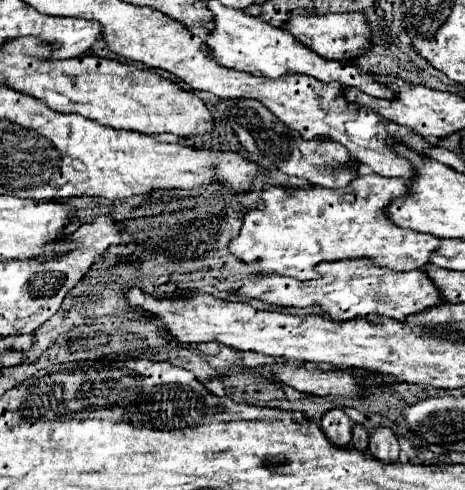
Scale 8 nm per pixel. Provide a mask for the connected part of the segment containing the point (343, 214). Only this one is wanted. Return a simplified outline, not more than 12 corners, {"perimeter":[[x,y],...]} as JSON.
{"perimeter":[[405,181],[263,185],[229,253],[315,279],[321,261],[391,271],[429,263],[433,235],[383,207]]}

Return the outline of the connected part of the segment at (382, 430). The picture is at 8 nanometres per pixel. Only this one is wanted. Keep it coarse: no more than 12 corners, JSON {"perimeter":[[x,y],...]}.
{"perimeter":[[389,427],[369,431],[369,453],[397,461],[399,441]]}

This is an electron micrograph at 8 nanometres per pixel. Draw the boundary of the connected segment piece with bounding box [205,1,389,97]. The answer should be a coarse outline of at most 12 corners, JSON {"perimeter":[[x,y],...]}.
{"perimeter":[[209,1],[205,45],[223,67],[303,73],[371,97],[389,89],[353,63],[325,61],[281,27]]}

